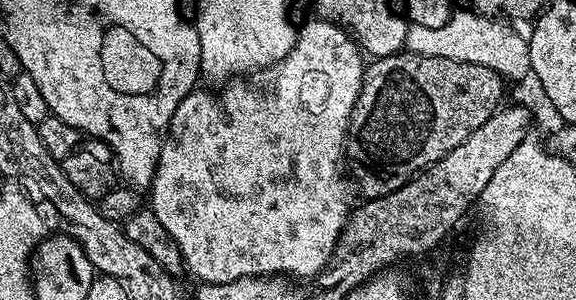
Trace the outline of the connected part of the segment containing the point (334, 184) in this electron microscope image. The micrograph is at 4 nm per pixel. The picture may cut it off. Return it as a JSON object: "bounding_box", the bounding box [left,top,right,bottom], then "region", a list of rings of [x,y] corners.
{"bounding_box":[151,17,366,283],"region":[[[313,17],[310,23],[300,24],[291,53],[287,53],[287,57],[280,59],[260,77],[237,77],[226,82],[220,88],[222,91],[218,99],[209,91],[194,89],[190,95],[183,97],[183,101],[179,101],[179,109],[175,109],[175,117],[171,117],[169,122],[169,131],[165,134],[163,149],[159,153],[155,177],[151,184],[151,210],[155,217],[159,217],[159,225],[163,225],[175,245],[179,245],[181,261],[186,272],[189,270],[201,283],[230,283],[252,275],[292,277],[297,281],[305,281],[320,275],[329,266],[333,250],[337,248],[337,240],[341,237],[341,230],[345,228],[351,214],[351,183],[343,170],[345,138],[349,118],[355,109],[359,89],[363,85],[366,66],[361,48],[345,28],[328,23],[326,19]]]}

